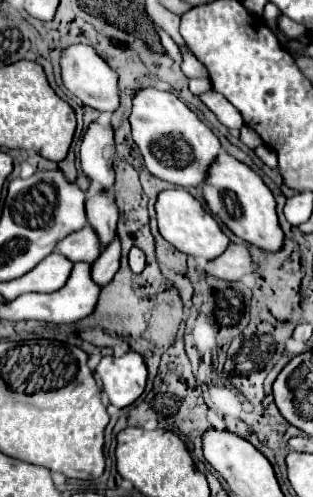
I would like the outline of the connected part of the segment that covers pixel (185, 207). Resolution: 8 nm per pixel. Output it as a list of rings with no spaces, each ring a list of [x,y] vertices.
[[[163,189],[157,195],[155,211],[157,211],[157,227],[159,227],[161,237],[183,253],[197,255],[203,259],[215,259],[229,245],[227,235],[223,235],[223,231],[219,229],[219,223],[213,219],[213,215],[205,213],[203,205],[185,189]]]

